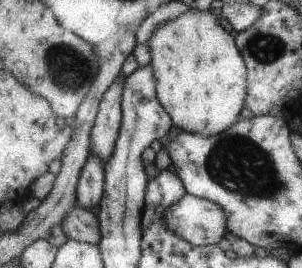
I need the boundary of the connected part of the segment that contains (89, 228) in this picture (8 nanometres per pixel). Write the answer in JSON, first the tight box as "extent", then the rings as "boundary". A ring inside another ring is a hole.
{"extent":[62,205,102,245],"boundary":[[[77,205],[69,211],[62,227],[70,239],[94,245],[101,242],[102,232],[97,211]]]}

